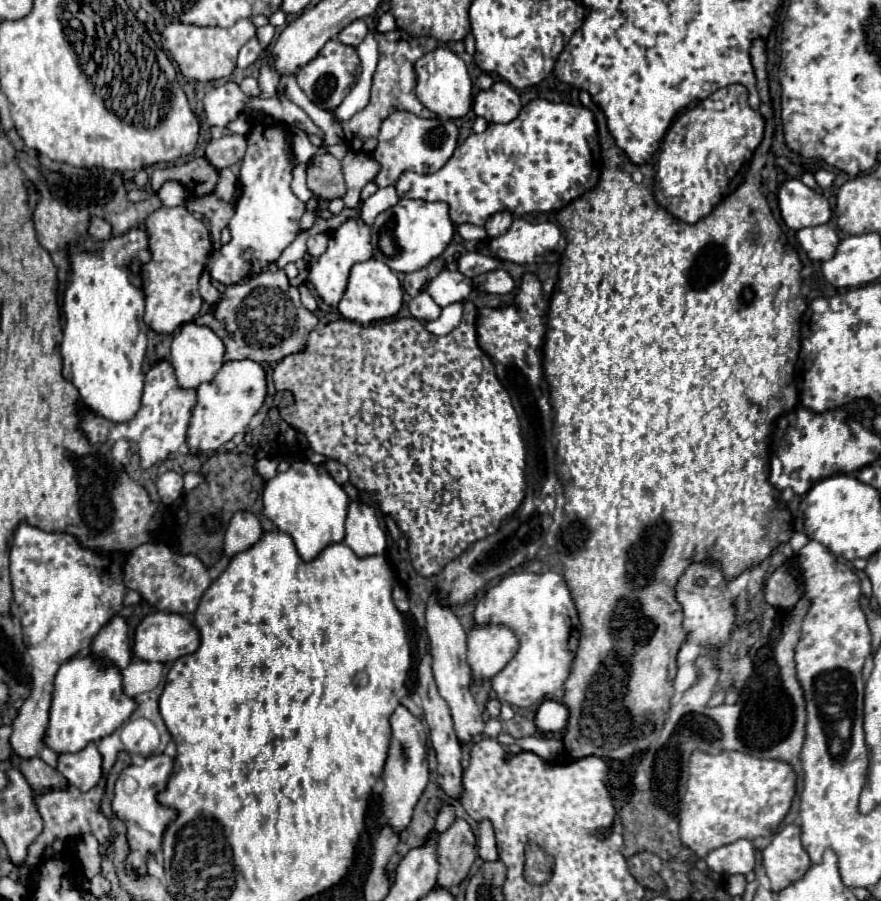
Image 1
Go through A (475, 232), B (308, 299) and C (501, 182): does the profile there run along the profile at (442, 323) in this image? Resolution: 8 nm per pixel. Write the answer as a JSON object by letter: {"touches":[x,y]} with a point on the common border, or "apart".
{"A":"apart","B":"apart","C":"apart"}

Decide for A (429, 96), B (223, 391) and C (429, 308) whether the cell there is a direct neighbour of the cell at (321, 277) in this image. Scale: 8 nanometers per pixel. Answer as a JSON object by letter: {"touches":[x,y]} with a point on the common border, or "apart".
{"A":"apart","B":"apart","C":"apart"}

